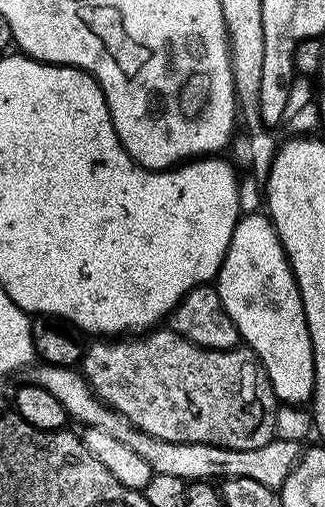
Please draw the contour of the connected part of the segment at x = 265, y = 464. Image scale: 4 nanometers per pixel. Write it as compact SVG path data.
M44 363L37 366L39 366L38 369L35 369L36 367L30 368L27 373L29 374L28 380L32 384L43 387L43 391L51 391L51 395L55 395L55 399L59 399L59 403L63 403L66 414L72 420L74 417L75 420L82 421L82 426L92 427L99 431L107 431L107 435L112 435L115 439L119 439L119 443L127 443L127 447L131 447L131 451L136 451L143 459L147 459L147 463L153 468L155 473L179 475L179 479L183 479L186 483L191 481L208 481L210 479L256 479L257 482L263 483L263 487L280 490L281 484L287 479L287 475L291 475L291 471L296 467L297 462L301 460L303 445L300 441L274 439L263 443L263 447L255 447L254 449L224 449L223 447L215 447L207 443L184 445L183 443L171 443L163 439L155 439L151 435L136 429L127 418L115 412L110 405L104 405L93 394L92 387L86 383L85 374L76 368Z

